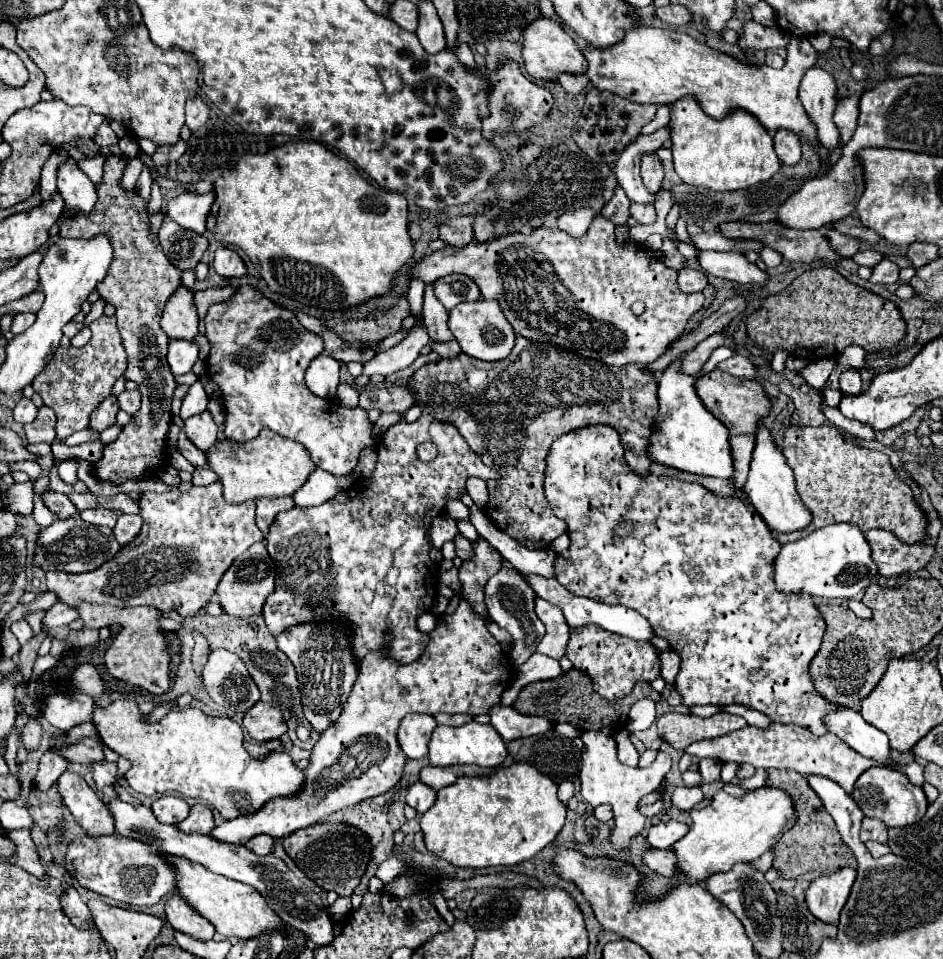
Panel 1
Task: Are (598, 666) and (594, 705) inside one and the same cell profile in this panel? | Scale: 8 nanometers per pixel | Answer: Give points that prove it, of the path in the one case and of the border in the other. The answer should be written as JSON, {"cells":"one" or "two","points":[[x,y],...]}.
{"cells":"two","points":[[573,667],[586,672],[592,679],[593,689],[600,696],[606,698],[606,700],[613,702],[628,697],[638,682],[646,681],[651,683]]}

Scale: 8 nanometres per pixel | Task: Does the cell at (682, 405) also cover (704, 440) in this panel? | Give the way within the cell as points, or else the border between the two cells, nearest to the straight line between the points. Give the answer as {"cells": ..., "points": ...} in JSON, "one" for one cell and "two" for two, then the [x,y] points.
{"cells":"one","points":[[694,420]]}

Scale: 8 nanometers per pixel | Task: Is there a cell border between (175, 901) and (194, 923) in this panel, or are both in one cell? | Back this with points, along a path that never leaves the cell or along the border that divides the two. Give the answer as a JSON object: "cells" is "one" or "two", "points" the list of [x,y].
{"cells":"one","points":[[179,912]]}

